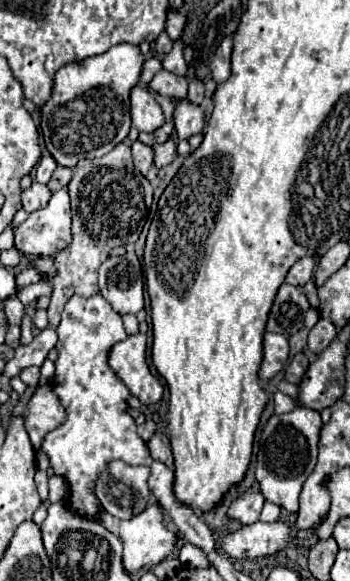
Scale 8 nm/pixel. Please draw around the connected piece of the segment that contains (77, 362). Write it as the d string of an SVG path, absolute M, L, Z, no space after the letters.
M73 296L61 316L57 328L57 372L53 378L53 392L67 410L67 420L61 428L49 432L43 440L43 452L49 456L55 474L61 474L69 484L67 506L83 518L97 518L101 504L93 496L93 482L105 470L109 460L121 458L131 466L151 466L151 456L145 442L137 436L135 420L125 412L129 390L107 366L107 352L113 344L127 338L121 316L113 312L111 304L101 296L89 298Z

